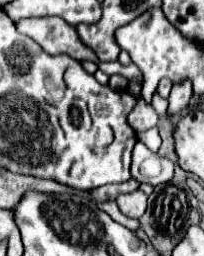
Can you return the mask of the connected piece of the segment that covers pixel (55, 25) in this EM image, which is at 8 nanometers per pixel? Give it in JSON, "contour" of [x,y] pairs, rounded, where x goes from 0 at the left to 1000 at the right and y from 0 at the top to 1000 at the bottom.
{"contour":[[[279,63],[113,70],[83,86],[83,109],[103,133],[162,148],[240,219],[328,211],[387,242],[407,234],[475,242],[466,203],[387,156],[377,117],[348,94],[328,94],[309,70]]]}

